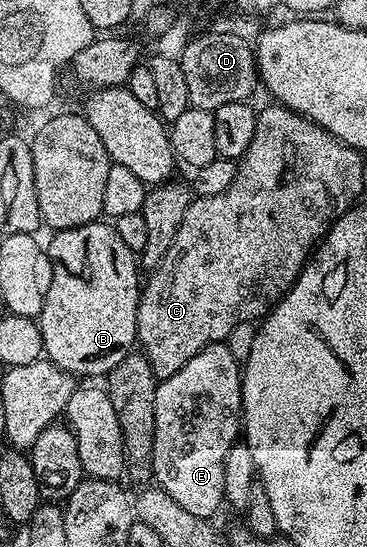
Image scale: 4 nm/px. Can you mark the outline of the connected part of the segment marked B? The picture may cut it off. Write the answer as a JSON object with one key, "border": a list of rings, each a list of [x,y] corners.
{"border":[[[103,219],[90,221],[81,227],[60,229],[50,236],[51,242],[46,242],[45,252],[51,260],[51,282],[37,318],[46,360],[76,379],[106,378],[107,373],[113,371],[113,367],[117,367],[117,363],[121,363],[121,359],[131,354],[137,345],[137,311],[141,292],[137,255],[125,247],[114,224]]]}

